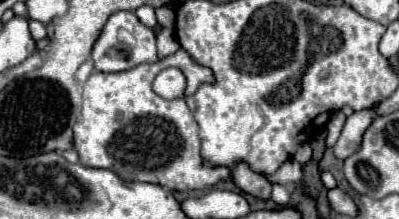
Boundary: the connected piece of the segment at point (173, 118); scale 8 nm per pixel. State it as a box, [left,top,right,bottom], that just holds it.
[74,49,232,191]

